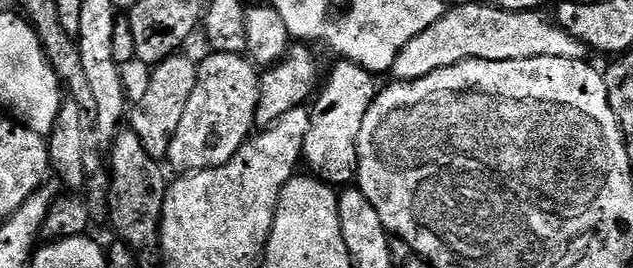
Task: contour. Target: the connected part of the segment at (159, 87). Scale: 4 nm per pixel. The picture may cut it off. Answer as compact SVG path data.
M177 52L158 63L151 71L152 79L149 80L144 95L137 102L135 99L130 110L130 129L142 140L146 152L150 152L157 160L167 159L170 140L174 140L174 132L178 132L182 112L186 112L190 92L194 92L194 84L198 80L197 63L183 58L184 56Z

